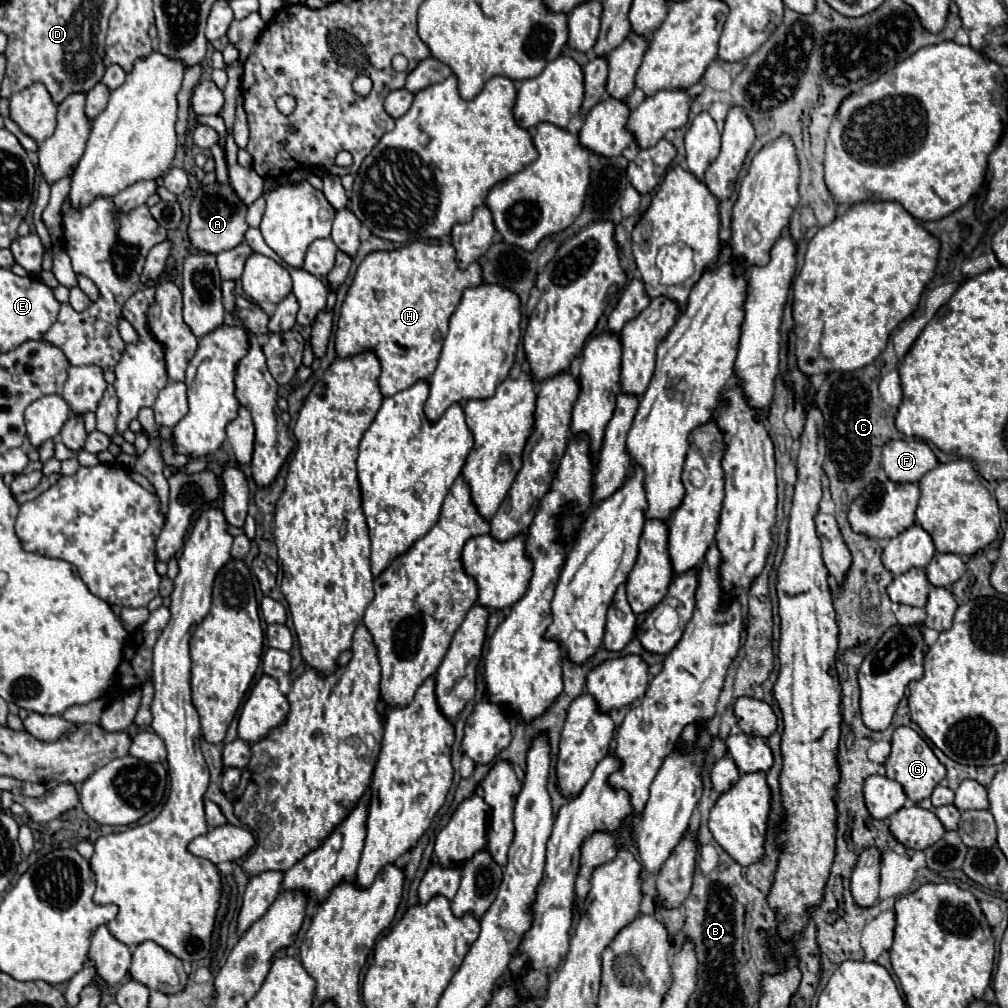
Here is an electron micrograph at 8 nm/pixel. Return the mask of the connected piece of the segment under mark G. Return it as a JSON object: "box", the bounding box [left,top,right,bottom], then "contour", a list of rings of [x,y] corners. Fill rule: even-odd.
{"box":[885,727,945,803],"contour":[[[899,727],[893,733],[893,741],[891,741],[891,755],[885,761],[885,769],[887,769],[887,777],[893,781],[899,781],[907,793],[907,797],[913,803],[919,803],[921,799],[929,797],[931,791],[941,783],[941,779],[945,777],[945,767],[939,763],[939,759],[935,757],[933,749],[927,745],[927,741],[913,731],[911,727]]]}

